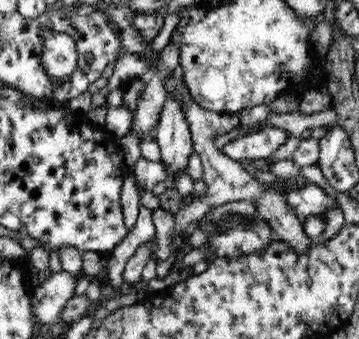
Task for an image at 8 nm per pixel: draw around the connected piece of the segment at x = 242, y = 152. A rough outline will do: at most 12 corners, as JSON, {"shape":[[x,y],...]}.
{"shape":[[266,127],[225,144],[234,161],[267,159],[289,135]]}

